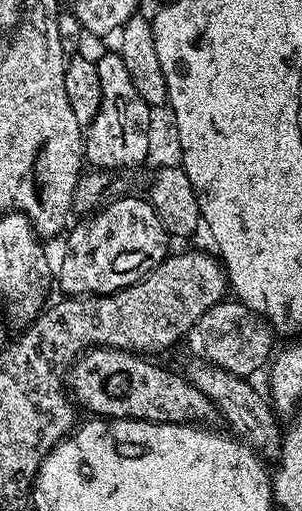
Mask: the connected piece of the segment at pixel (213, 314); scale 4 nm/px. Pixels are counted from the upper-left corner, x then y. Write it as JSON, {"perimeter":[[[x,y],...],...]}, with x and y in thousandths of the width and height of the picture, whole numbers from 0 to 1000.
{"perimeter":[[[738,587],[719,591],[616,654],[613,675],[629,675],[629,693],[672,703],[709,716],[735,716],[755,728],[788,732],[825,742],[868,714],[877,718],[911,691],[907,661],[914,650],[891,630],[854,620],[838,607],[825,607],[805,591],[785,587]]]}

